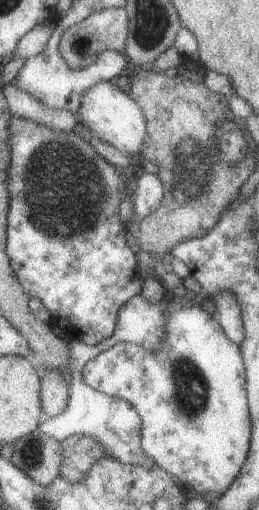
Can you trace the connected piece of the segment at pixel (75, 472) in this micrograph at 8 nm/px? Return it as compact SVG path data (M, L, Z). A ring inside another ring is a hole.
M70 435L60 443L64 453L61 475L71 482L85 480L94 463L107 455L104 446L92 436Z

